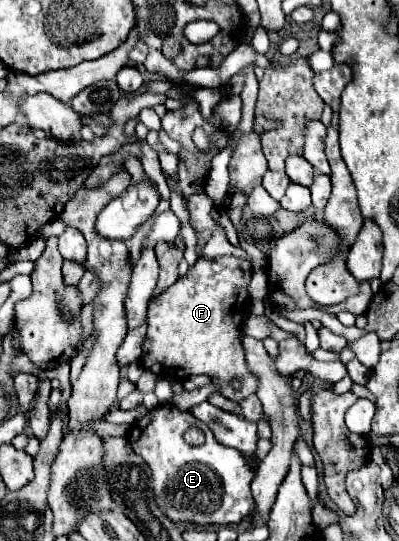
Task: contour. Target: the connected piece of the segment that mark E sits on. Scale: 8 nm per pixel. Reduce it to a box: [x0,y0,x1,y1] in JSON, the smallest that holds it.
[129,404,253,524]

